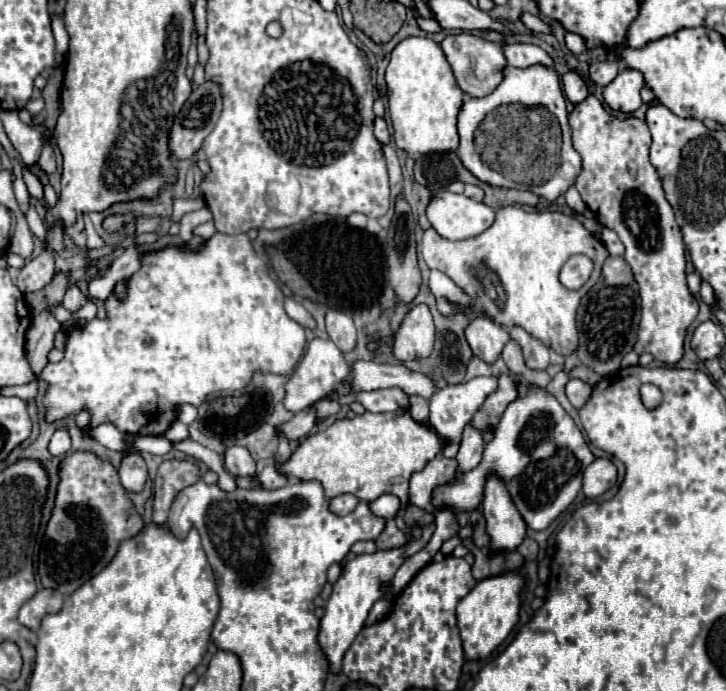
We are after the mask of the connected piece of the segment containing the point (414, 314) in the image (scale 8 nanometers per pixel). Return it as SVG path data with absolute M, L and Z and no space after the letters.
M416 304L408 310L392 342L392 356L400 362L428 358L436 340L436 328L426 304Z

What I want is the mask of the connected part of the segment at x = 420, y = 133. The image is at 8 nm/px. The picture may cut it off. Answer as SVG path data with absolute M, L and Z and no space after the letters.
M426 36L404 38L390 56L386 68L388 106L394 126L394 142L408 154L450 152L458 146L456 116L462 108L464 92L460 90L440 44Z

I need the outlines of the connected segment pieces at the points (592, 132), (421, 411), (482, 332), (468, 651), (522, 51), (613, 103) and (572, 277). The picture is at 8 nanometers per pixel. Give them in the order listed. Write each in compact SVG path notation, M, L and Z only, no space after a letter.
M588 96L584 102L576 104L570 112L570 126L572 126L572 142L576 152L582 156L582 172L576 178L576 188L586 202L586 206L592 210L592 214L598 218L598 222L610 230L614 230L622 244L626 246L626 262L630 264L634 278L640 286L640 298L642 298L642 322L638 332L638 342L634 350L638 354L650 352L656 360L666 364L676 364L684 354L684 336L688 326L698 316L698 300L688 290L686 282L686 246L682 240L682 230L676 224L674 210L670 202L666 200L660 176L656 174L656 168L652 166L648 158L650 150L650 130L644 120L638 120L634 116L630 118L616 118L608 114L602 106L602 102L596 96Z
M410 396L410 398L408 398L408 404L410 404L410 406L408 406L408 412L412 414L412 418L414 418L416 422L432 428L430 422L428 422L428 400L420 400L420 398L416 398L416 396Z
M472 318L464 334L472 352L486 362L494 362L510 340L510 334L490 318Z
M510 570L502 572L498 576L490 576L480 580L466 596L460 600L456 616L458 616L458 628L460 628L460 638L464 644L464 654L466 658L486 658L492 654L496 646L500 646L512 628L518 622L518 612L520 612L520 590L524 586L524 578Z
M500 42L500 48L506 56L506 62L510 66L516 66L516 68L528 68L532 64L544 64L544 66L552 66L552 58L540 48L540 46L534 46L534 44L506 44L506 42Z
M624 68L620 74L604 88L604 102L612 110L632 114L642 106L640 90L644 88L644 76L638 70Z
M572 256L560 270L560 282L568 290L578 290L590 278L592 260L586 256Z

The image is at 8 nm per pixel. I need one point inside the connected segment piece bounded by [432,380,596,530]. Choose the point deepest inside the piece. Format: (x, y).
(538, 451)

